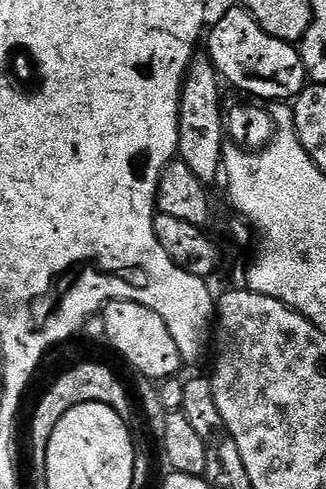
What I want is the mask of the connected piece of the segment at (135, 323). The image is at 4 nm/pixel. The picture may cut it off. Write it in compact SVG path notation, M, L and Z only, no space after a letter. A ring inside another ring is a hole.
M114 300L103 307L101 313L105 322L105 340L115 347L119 356L124 356L147 380L162 382L178 377L179 367L184 367L181 350L169 334L169 326L161 322L161 314L153 314L149 306L141 306L128 300Z

